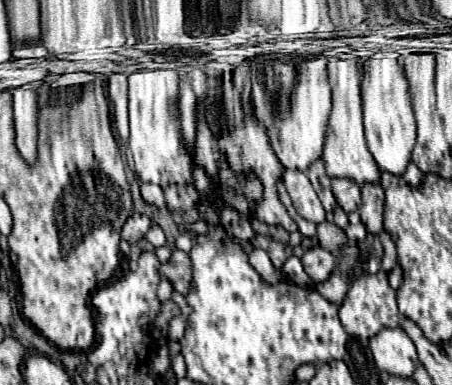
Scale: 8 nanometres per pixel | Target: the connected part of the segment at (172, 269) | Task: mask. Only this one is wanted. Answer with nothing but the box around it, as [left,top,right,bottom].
[159,249,191,295]

